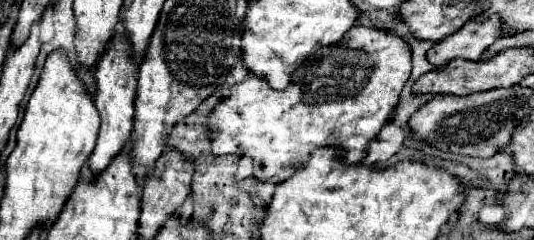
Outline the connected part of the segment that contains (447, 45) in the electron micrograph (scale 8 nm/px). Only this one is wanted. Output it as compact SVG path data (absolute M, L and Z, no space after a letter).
M469 19L469 23L461 27L461 31L435 43L435 47L427 51L427 59L437 69L445 67L451 59L457 59L457 57L479 61L485 47L489 47L499 39L499 33L501 33L499 19L487 19L483 23Z

